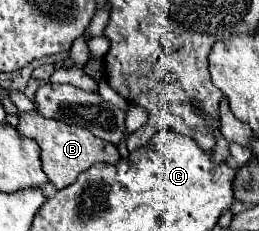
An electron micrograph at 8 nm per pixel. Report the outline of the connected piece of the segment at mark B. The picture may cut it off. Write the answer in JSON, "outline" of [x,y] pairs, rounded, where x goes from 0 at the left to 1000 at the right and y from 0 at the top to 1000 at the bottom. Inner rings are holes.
{"outline":[[[85,485],[69,571],[93,597],[116,597],[154,632],[154,649],[162,649],[154,684],[162,684],[170,753],[185,762],[185,779],[224,823],[239,823],[239,814],[270,805],[278,788],[293,788],[301,753],[340,736],[371,701],[402,701],[402,710],[463,701],[463,667],[456,667],[440,623],[355,589],[340,563],[324,563],[309,545],[263,545],[247,528],[224,528],[224,519],[185,519],[170,502],[154,502],[147,485]]]}

